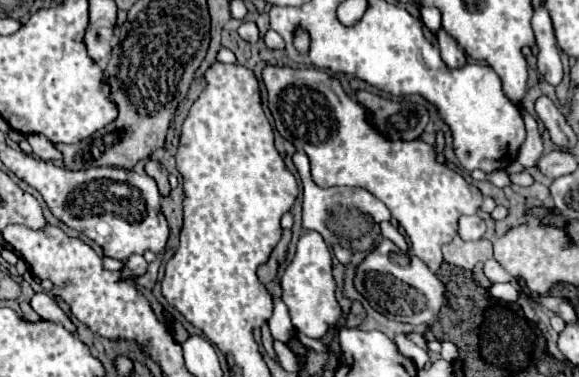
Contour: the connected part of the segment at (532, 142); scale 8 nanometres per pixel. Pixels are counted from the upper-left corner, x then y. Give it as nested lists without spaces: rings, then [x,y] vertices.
[[[521,108],[521,116],[523,116],[523,120],[525,120],[527,138],[525,138],[525,142],[521,144],[521,148],[519,148],[517,162],[527,164],[527,166],[533,166],[533,164],[541,158],[541,154],[543,154],[543,140],[541,140],[541,134],[537,132],[537,122],[535,122],[535,118],[533,118],[525,108]]]

